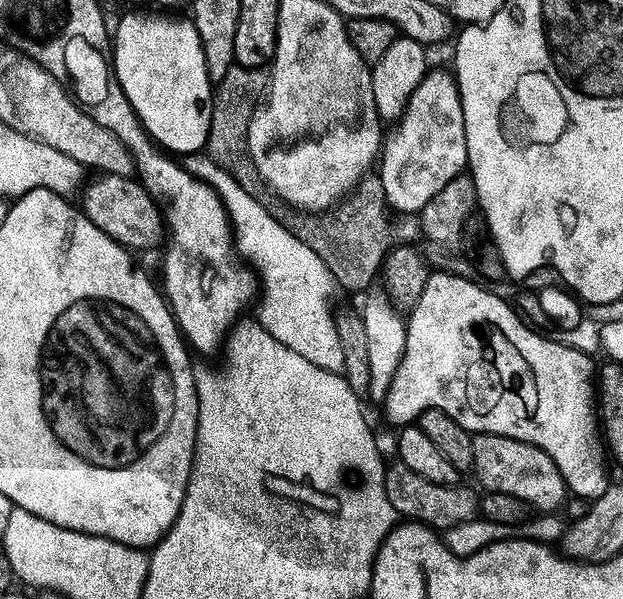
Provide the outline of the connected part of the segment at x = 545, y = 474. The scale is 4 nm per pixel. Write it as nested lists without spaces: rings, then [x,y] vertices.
[[[473,434],[474,464],[472,470],[483,489],[490,493],[505,493],[517,497],[536,512],[556,512],[565,505],[566,487],[562,472],[542,448],[529,442],[497,434]]]

